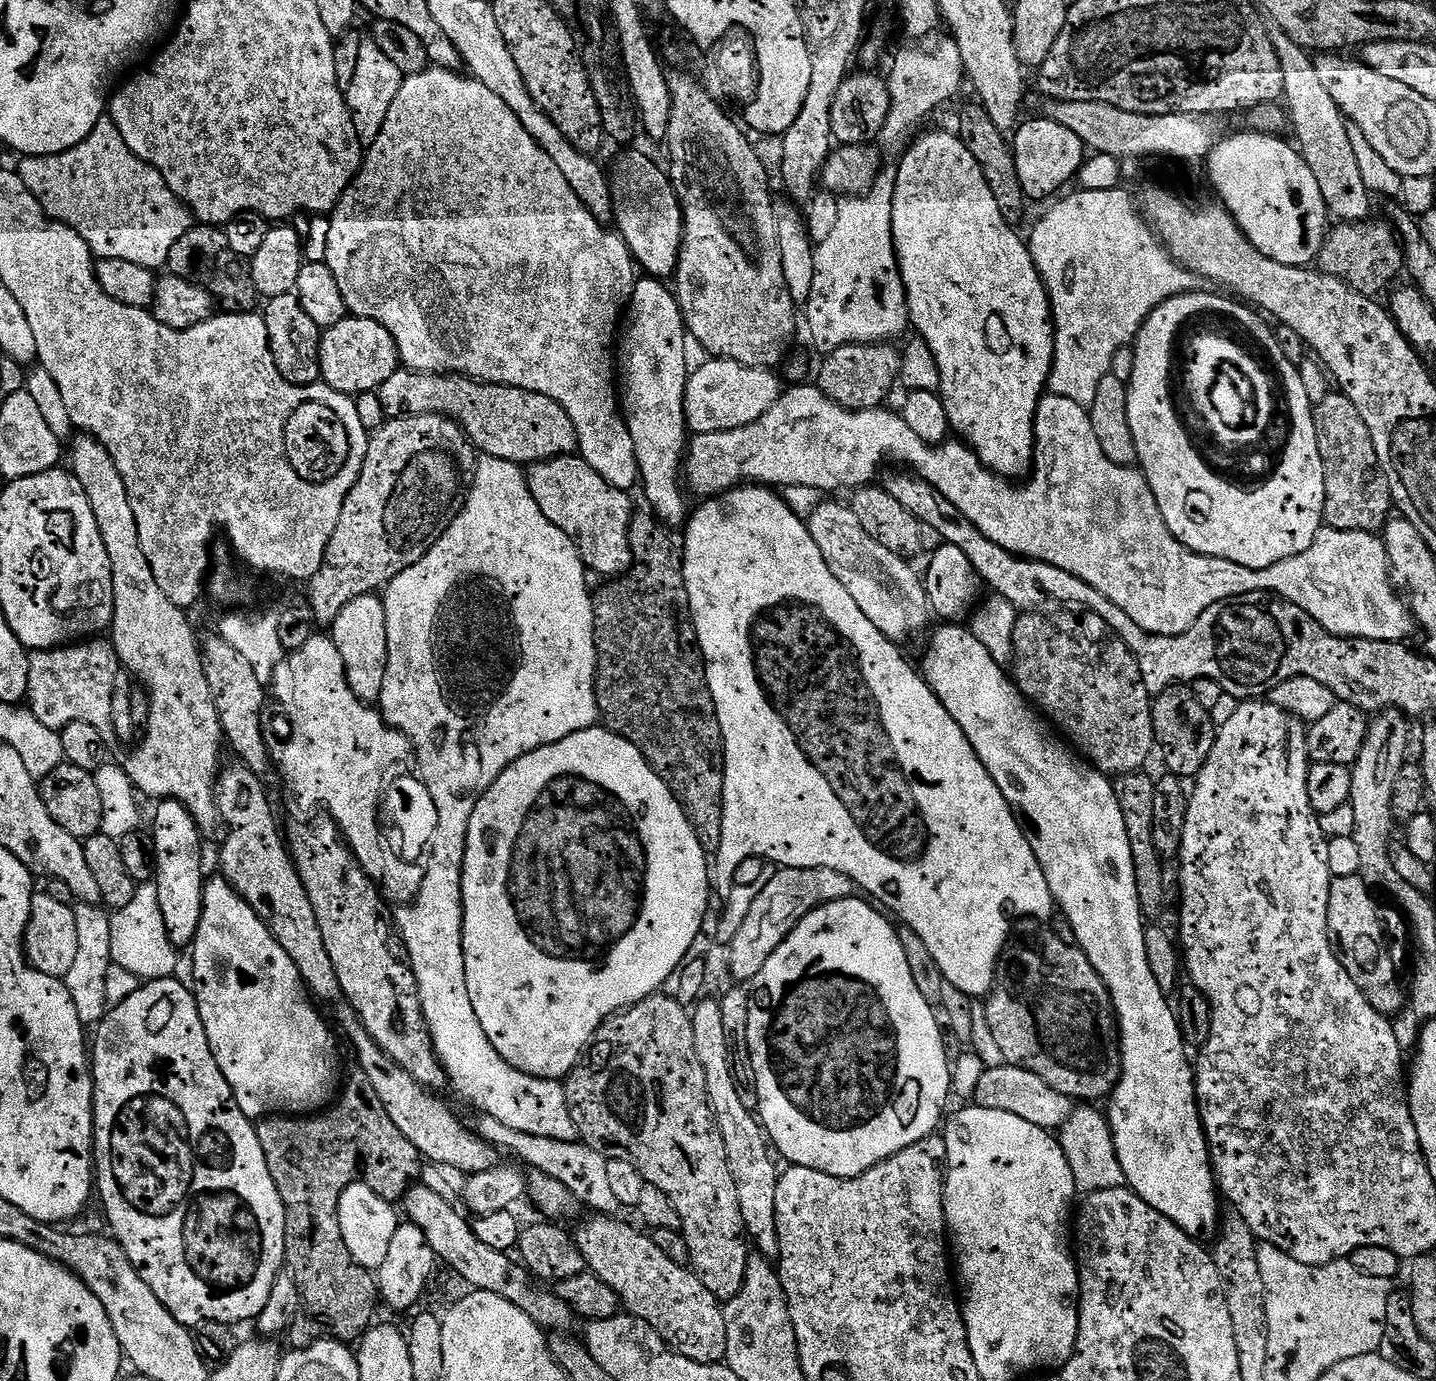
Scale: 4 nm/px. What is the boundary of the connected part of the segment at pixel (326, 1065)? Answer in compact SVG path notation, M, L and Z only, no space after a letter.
M209 875L204 881L202 918L196 931L196 939L190 945L190 953L192 952L192 976L196 979L194 995L196 997L196 1005L198 1006L198 1014L202 1018L202 1026L206 1030L206 1038L210 1042L210 1050L214 1054L214 1058L226 1078L226 1082L230 1082L232 1092L236 1095L236 1101L242 1110L242 1114L246 1114L248 1120L259 1122L277 1114L291 1114L293 1117L300 1118L305 1114L319 1113L333 1103L334 1097L337 1095L338 1089L342 1084L340 1056L336 1053L336 1040L332 1037L332 1032L328 1029L327 1022L320 1017L319 1010L321 1011L321 1009L310 999L310 993L304 987L304 979L300 977L298 966L294 966L290 954L286 954L286 950L282 950L282 946L274 938L272 931L268 929L266 921L258 914L254 914L252 907L228 885L223 875L215 875Z

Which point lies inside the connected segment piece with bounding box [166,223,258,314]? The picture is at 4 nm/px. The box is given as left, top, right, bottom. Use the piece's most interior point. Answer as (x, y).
(202, 256)

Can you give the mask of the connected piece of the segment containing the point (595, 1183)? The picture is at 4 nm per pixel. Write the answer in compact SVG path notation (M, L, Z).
M481 1115L478 1119L477 1124L474 1124L475 1131L488 1144L505 1153L513 1152L521 1160L519 1163L529 1164L527 1167L533 1172L550 1174L550 1178L562 1182L562 1186L566 1186L566 1190L570 1190L570 1194L574 1194L576 1201L583 1207L585 1204L586 1207L593 1208L593 1213L613 1218L621 1215L622 1205L613 1194L607 1178L606 1166L609 1160L598 1154L598 1150L590 1150L590 1146L579 1139L574 1142L558 1142L558 1138L538 1138L538 1134L522 1134L511 1126L502 1126L502 1122L496 1118Z

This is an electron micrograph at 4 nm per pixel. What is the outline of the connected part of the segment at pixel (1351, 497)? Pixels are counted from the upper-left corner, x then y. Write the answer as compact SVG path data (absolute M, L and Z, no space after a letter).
M1332 390L1321 404L1315 405L1312 417L1316 423L1318 450L1322 454L1324 481L1326 482L1324 524L1334 530L1379 533L1393 515L1394 505L1390 482L1386 482L1386 474L1374 450L1374 438L1370 438L1370 430L1366 430L1366 422L1362 422L1362 414L1358 414L1354 402L1350 402L1350 398L1346 398L1343 392Z

